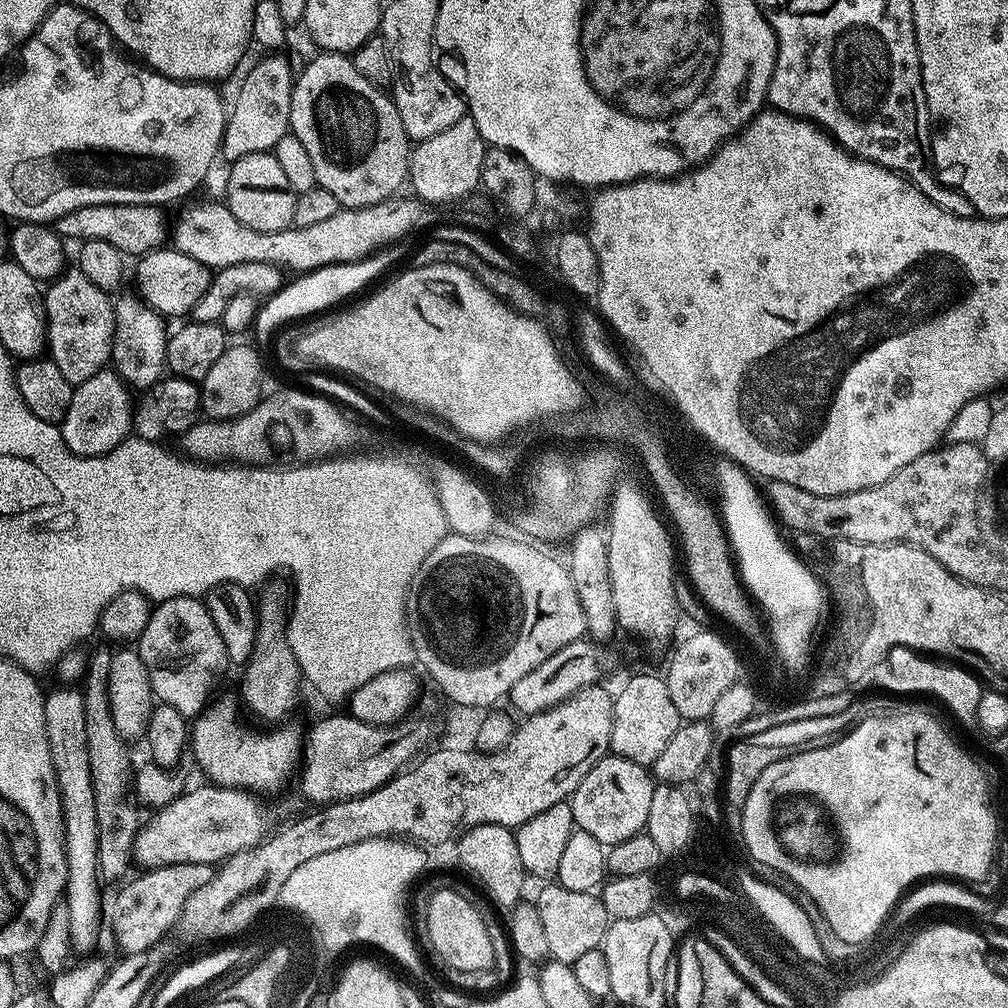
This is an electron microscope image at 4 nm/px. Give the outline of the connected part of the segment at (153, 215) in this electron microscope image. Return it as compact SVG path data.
M99 204L70 210L70 214L54 221L54 227L63 239L110 242L110 246L118 246L125 257L139 258L165 243L164 212L163 207L154 204Z

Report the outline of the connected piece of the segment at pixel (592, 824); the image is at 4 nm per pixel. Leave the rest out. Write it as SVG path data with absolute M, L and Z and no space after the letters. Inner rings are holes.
M615 754L602 757L571 794L576 828L586 830L586 834L594 834L594 838L606 846L641 835L648 826L653 787L653 777L645 765L635 764Z

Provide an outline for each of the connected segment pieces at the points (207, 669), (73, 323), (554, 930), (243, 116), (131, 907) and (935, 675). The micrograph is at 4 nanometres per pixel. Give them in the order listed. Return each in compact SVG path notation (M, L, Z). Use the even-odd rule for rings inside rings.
M195 596L159 601L152 609L150 622L146 622L146 630L142 630L138 651L148 671L153 697L161 704L174 706L186 718L195 718L208 707L216 683L230 668L226 642L222 642L222 634L210 618L207 603Z
M72 266L60 273L59 277L47 285L44 292L44 315L48 317L47 355L62 370L66 382L79 386L87 380L97 379L100 371L109 367L112 359L112 335L114 334L114 300L109 293L98 290L86 274L82 274L79 267Z
M548 882L544 889L534 897L538 918L542 918L542 927L546 930L548 956L560 963L571 965L586 950L601 947L608 929L610 918L606 914L603 899L596 892L566 890L566 886Z
M268 54L265 60L260 60L253 66L248 77L240 86L236 101L231 101L230 111L226 116L224 126L224 143L222 156L231 162L246 154L272 152L276 143L283 136L289 135L290 129L290 98L294 83L294 68L288 65L288 60L280 54Z
M171 864L143 871L117 896L112 908L112 936L125 957L138 954L157 942L183 917L183 908L193 892L212 880L213 869L206 864Z
M908 647L892 648L885 662L892 662L892 694L928 694L940 700L962 723L976 722L978 702L984 690L981 681L967 667L924 657Z

